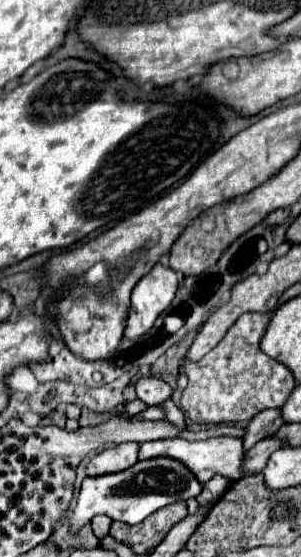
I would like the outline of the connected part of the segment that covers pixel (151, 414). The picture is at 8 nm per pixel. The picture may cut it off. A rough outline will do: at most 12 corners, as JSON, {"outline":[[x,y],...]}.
{"outline":[[147,407],[135,417],[135,421],[161,421],[165,413],[161,407]]}

